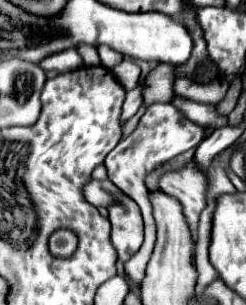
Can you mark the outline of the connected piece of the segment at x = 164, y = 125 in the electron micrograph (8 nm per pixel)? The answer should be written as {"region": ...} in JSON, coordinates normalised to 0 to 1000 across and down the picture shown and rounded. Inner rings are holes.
{"region":[[[638,334],[638,341],[614,341],[598,348],[589,374],[573,380],[557,420],[516,446],[500,452],[427,518],[427,551],[443,564],[443,590],[467,597],[508,636],[524,636],[533,649],[549,649],[557,675],[573,682],[573,702],[581,702],[581,721],[589,721],[589,793],[581,807],[565,813],[565,833],[549,833],[533,852],[516,852],[508,866],[508,905],[524,911],[524,925],[541,938],[573,938],[573,911],[589,898],[589,879],[598,879],[598,859],[614,846],[614,826],[630,813],[630,721],[614,708],[614,662],[606,662],[606,643],[598,643],[598,616],[589,616],[589,577],[646,538],[711,518],[720,505],[801,479],[809,466],[825,459],[825,413],[760,393],[703,341],[663,341],[663,334]]]}

